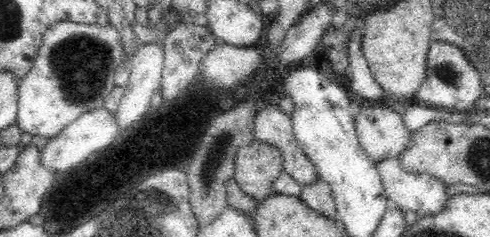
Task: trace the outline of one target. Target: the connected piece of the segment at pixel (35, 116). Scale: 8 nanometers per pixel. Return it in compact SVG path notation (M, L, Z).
M60 21L52 24L41 38L38 54L18 86L18 120L22 132L38 136L54 137L74 122L84 111L104 106L104 97L116 87L116 68L128 61L120 31L110 21L103 25Z

